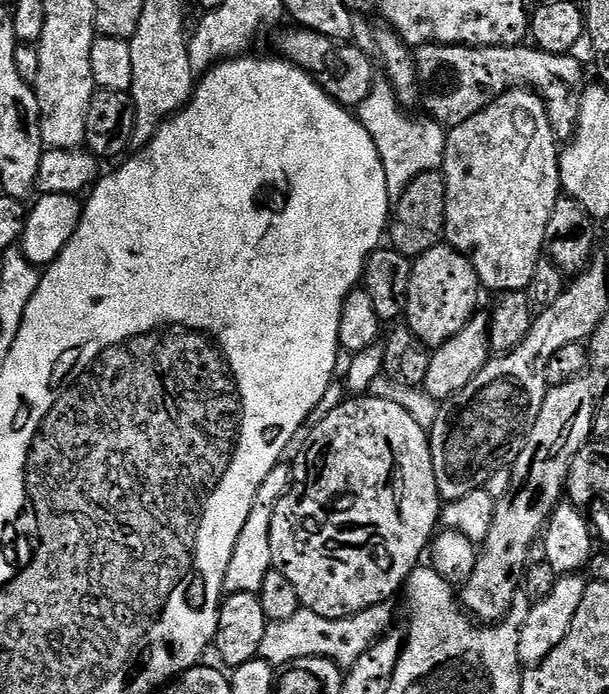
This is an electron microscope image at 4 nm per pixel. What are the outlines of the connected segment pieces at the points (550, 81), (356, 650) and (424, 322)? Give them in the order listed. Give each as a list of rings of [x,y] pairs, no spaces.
[[[431,42],[419,45],[419,47],[415,49],[415,54],[416,69],[418,70],[418,78],[420,79],[419,86],[422,93],[422,108],[423,111],[428,111],[428,116],[438,124],[443,126],[455,126],[462,122],[466,122],[466,118],[474,118],[474,114],[478,114],[490,102],[494,102],[502,94],[506,94],[510,91],[511,88],[529,87],[543,98],[544,105],[548,108],[548,117],[552,123],[552,129],[554,130],[557,141],[568,142],[575,137],[576,126],[580,123],[580,103],[582,102],[582,94],[586,87],[586,79],[584,80],[585,69],[573,58],[573,56],[571,56],[571,54],[559,56],[558,54],[544,52],[542,49],[535,46],[517,46],[515,48],[469,48],[467,44],[434,44]]]
[[[379,604],[373,608],[367,608],[365,612],[359,612],[341,620],[331,620],[330,618],[322,618],[322,614],[314,614],[308,608],[301,607],[300,611],[294,614],[294,618],[274,620],[269,623],[266,635],[262,638],[259,659],[269,662],[287,662],[311,656],[327,656],[329,660],[340,665],[341,669],[347,670],[351,668],[354,661],[362,658],[362,654],[366,654],[366,650],[375,640],[380,639],[389,631],[390,625],[388,623],[392,620],[390,609],[388,604]]]
[[[447,243],[435,244],[426,250],[426,254],[412,260],[410,290],[403,315],[406,327],[429,350],[440,348],[477,315],[476,303],[480,300],[480,292],[480,279],[469,260],[458,250],[448,247]]]

